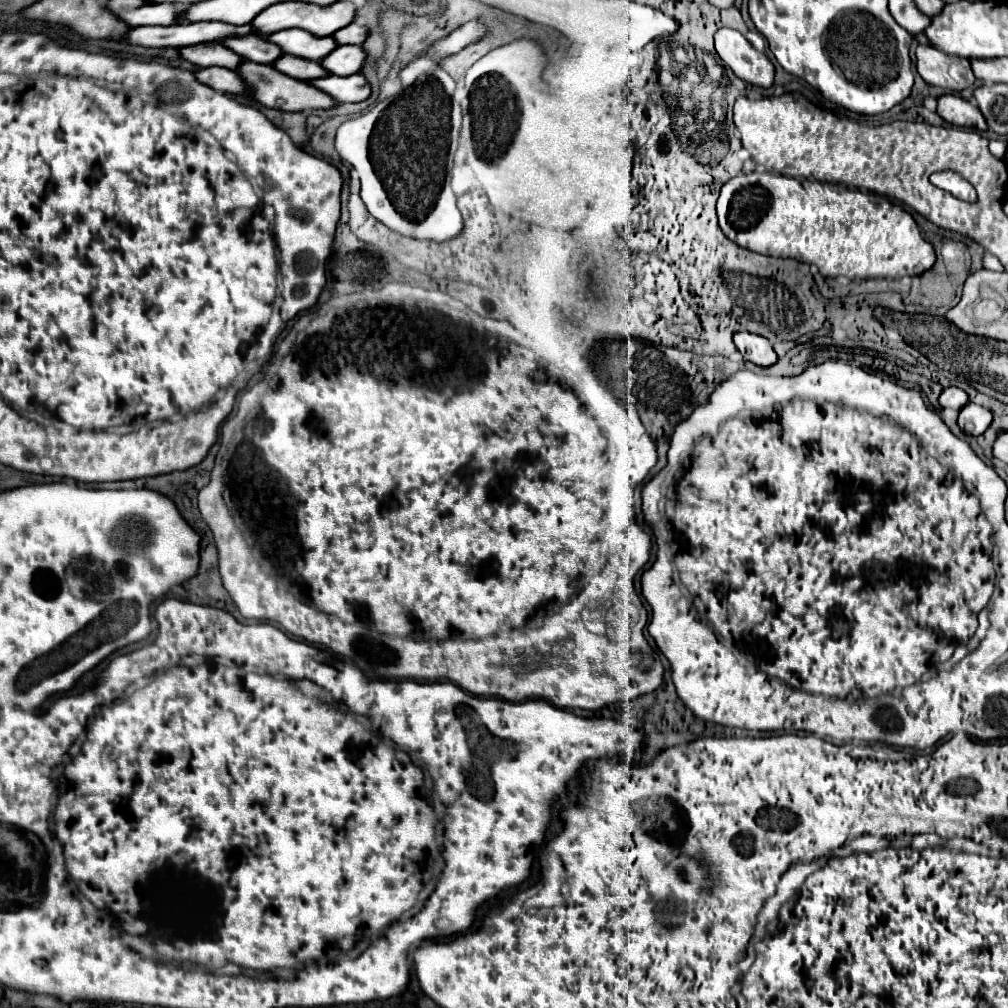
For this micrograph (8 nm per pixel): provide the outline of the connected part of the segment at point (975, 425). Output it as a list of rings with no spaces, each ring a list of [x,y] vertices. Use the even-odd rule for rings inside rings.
[[[966,404],[962,410],[960,410],[960,416],[958,416],[958,424],[960,428],[966,432],[966,434],[972,434],[972,436],[980,436],[986,432],[986,428],[990,426],[992,422],[992,412],[988,408],[982,408],[978,404]]]

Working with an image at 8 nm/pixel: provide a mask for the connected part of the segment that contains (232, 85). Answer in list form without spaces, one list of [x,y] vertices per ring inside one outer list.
[[[200,68],[196,72],[196,78],[202,84],[212,86],[218,92],[224,94],[246,94],[246,82],[238,78],[238,72],[226,70],[226,68]]]

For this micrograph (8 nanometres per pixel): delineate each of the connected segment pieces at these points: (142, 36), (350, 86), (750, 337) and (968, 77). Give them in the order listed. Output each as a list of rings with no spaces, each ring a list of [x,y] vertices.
[[[194,22],[194,24],[172,24],[172,26],[138,26],[130,28],[126,34],[126,42],[140,44],[148,48],[186,48],[202,42],[222,42],[232,36],[252,34],[250,26],[226,26],[224,22]]]
[[[352,74],[346,78],[326,76],[326,78],[312,80],[312,84],[318,90],[330,94],[336,102],[362,102],[372,94],[372,88],[362,74]]]
[[[738,332],[738,334],[734,334],[734,344],[740,350],[740,354],[744,356],[744,360],[754,362],[756,366],[768,368],[768,366],[776,364],[776,360],[778,360],[770,342],[762,336],[756,336],[750,332]]]
[[[932,46],[916,48],[916,68],[918,68],[918,74],[928,84],[948,88],[948,90],[970,88],[976,80],[968,60],[942,54],[940,50],[934,50]]]

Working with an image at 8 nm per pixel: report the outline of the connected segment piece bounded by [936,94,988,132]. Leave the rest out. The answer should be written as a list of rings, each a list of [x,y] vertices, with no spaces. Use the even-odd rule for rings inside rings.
[[[944,94],[938,98],[938,116],[942,116],[946,122],[954,126],[966,126],[966,128],[976,128],[980,132],[988,130],[986,120],[982,118],[982,112],[972,106],[968,100],[954,96],[954,94]]]

